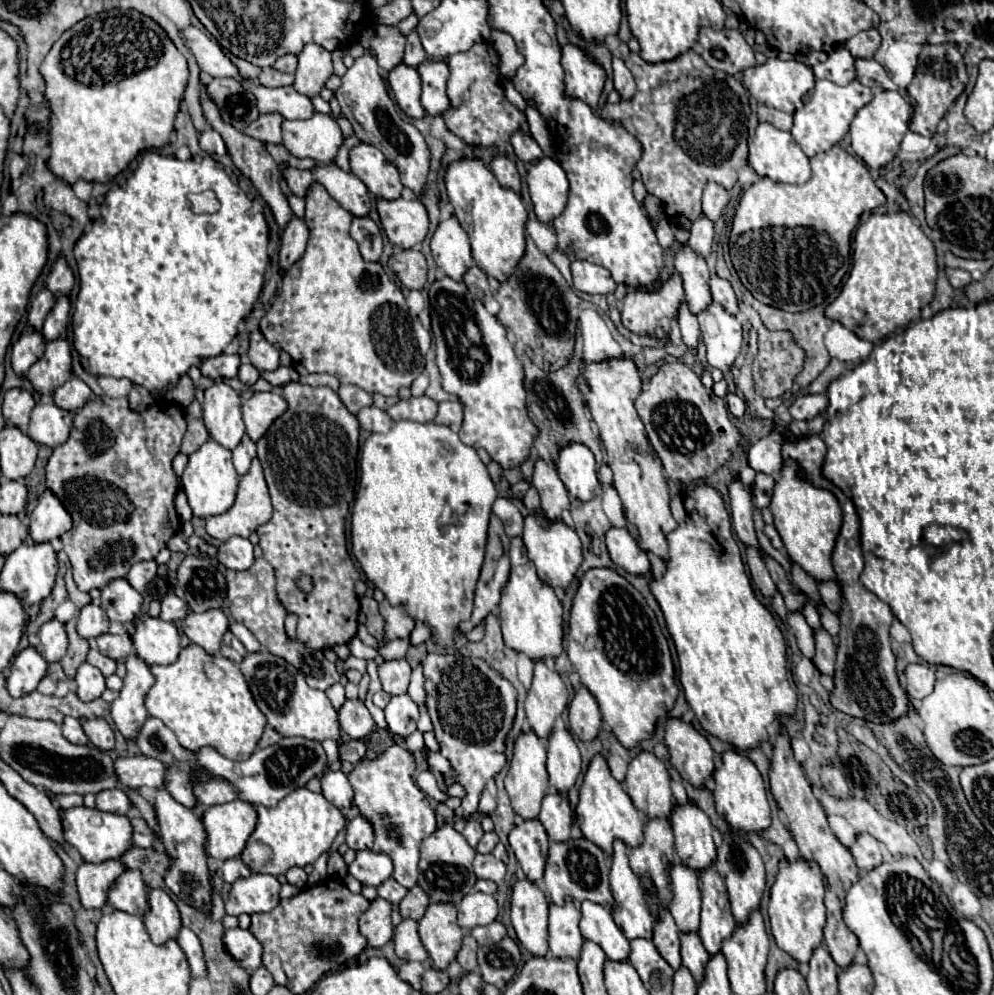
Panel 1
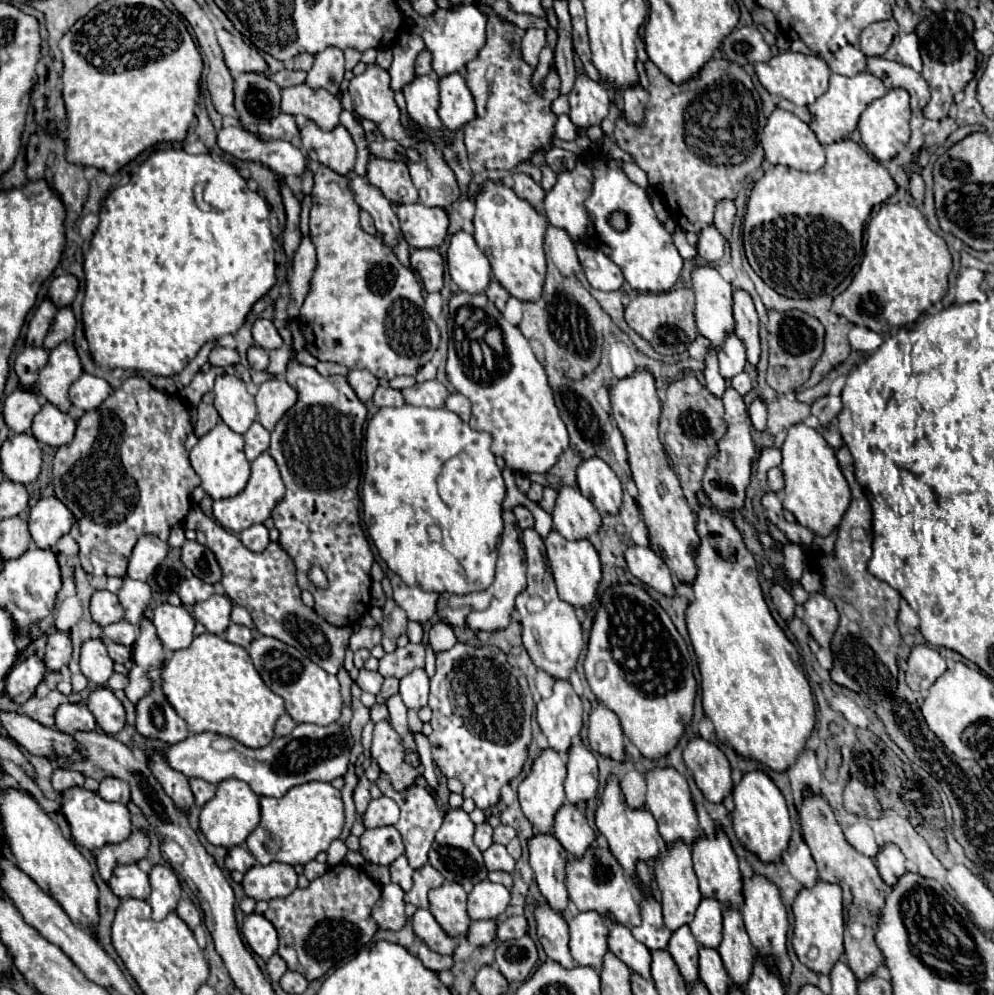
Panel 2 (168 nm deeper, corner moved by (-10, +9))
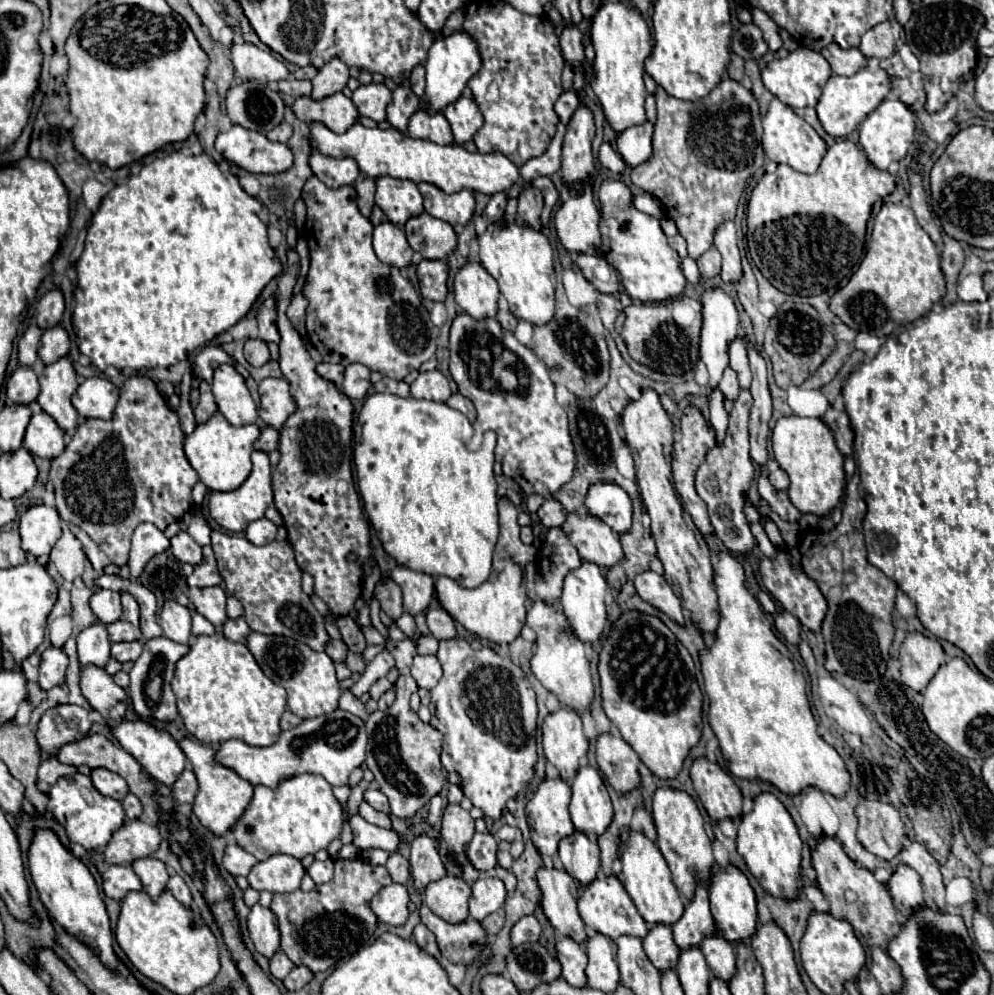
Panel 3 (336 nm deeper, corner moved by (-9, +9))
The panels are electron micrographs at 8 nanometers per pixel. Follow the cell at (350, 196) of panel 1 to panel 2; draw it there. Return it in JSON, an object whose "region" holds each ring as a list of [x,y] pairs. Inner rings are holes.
{"region":[[[360,175],[348,177],[348,189],[354,195],[354,201],[358,203],[358,207],[372,215],[374,225],[382,235],[382,241],[386,245],[394,245],[398,241],[400,227],[398,227],[398,217],[392,209],[392,203],[380,193],[378,187],[374,187],[366,177],[360,177]]]}

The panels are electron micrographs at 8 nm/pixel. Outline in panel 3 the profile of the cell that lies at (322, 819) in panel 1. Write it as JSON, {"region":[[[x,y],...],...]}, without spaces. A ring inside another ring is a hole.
{"region":[[[301,773],[281,779],[275,789],[257,785],[251,803],[235,821],[231,833],[235,835],[237,845],[251,853],[257,861],[265,861],[275,853],[287,853],[303,859],[309,853],[325,849],[335,837],[339,837],[341,825],[341,805],[333,797],[331,785],[319,775]]]}

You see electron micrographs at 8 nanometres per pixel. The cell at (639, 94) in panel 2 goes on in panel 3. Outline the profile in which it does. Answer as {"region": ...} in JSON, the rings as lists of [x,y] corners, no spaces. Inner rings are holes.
{"region":[[[647,121],[643,125],[625,129],[617,137],[617,151],[625,159],[625,163],[629,163],[631,167],[637,167],[649,161],[653,151],[651,135],[653,135],[653,125]]]}

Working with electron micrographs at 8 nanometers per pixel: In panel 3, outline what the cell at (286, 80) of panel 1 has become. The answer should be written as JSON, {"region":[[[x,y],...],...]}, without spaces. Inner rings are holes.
{"region":[[[289,77],[287,81],[279,81],[279,91],[291,99],[309,97],[311,95],[311,81],[299,81],[295,77]]]}

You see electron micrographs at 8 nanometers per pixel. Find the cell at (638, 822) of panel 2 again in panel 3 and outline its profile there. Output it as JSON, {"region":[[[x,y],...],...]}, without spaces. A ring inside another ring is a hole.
{"region":[[[631,831],[629,841],[627,841],[627,849],[621,851],[621,863],[623,863],[623,875],[625,875],[625,889],[631,895],[641,917],[649,925],[677,923],[681,919],[685,907],[679,897],[677,887],[671,881],[671,871],[667,867],[667,861],[663,859],[657,845],[653,841],[649,841],[643,833]]]}

